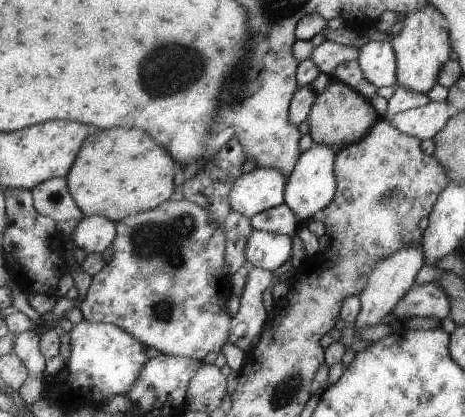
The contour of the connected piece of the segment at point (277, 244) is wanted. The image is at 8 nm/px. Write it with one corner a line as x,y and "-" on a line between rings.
255,230
247,246
247,262
253,267
273,271
294,257
292,237

